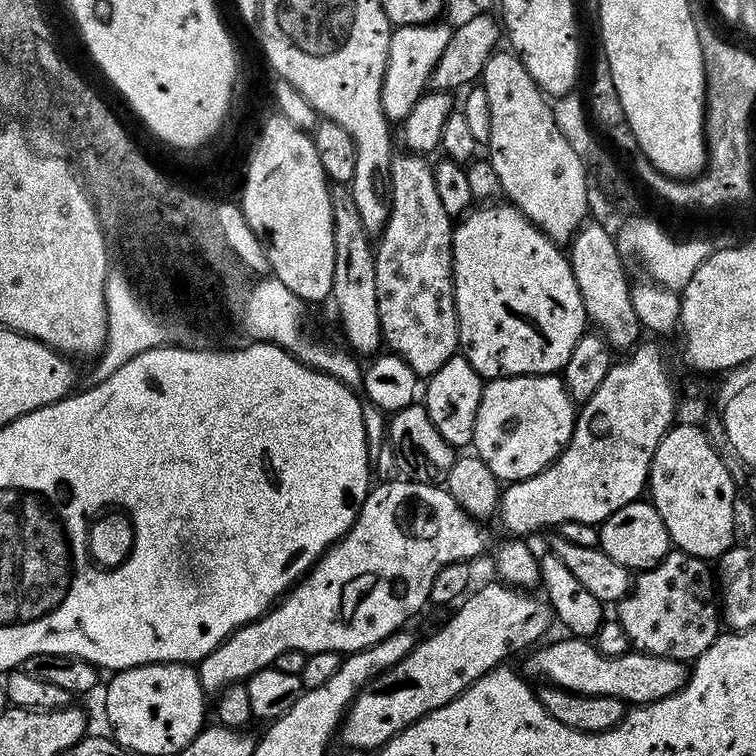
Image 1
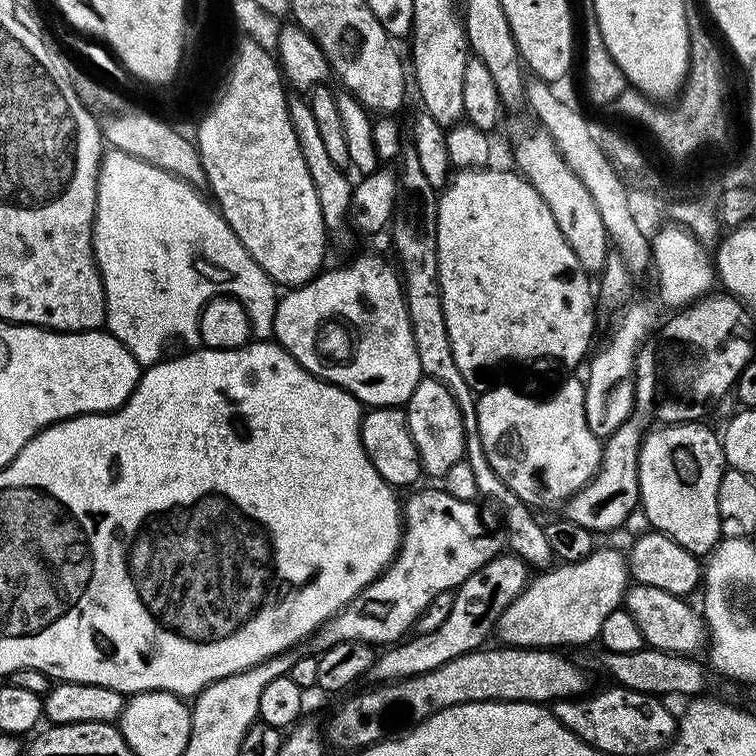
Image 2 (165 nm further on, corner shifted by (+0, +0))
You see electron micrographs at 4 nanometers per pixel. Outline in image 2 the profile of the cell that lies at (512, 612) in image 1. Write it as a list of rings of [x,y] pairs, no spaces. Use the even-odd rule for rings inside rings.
[[[593,547],[588,556],[581,560],[569,560],[555,565],[541,576],[533,575],[524,589],[516,595],[499,613],[498,620],[504,623],[504,632],[508,635],[507,643],[521,648],[538,648],[541,646],[564,646],[560,644],[588,644],[599,637],[601,622],[605,614],[621,607],[626,583],[630,573],[628,562],[623,551],[616,548]]]

